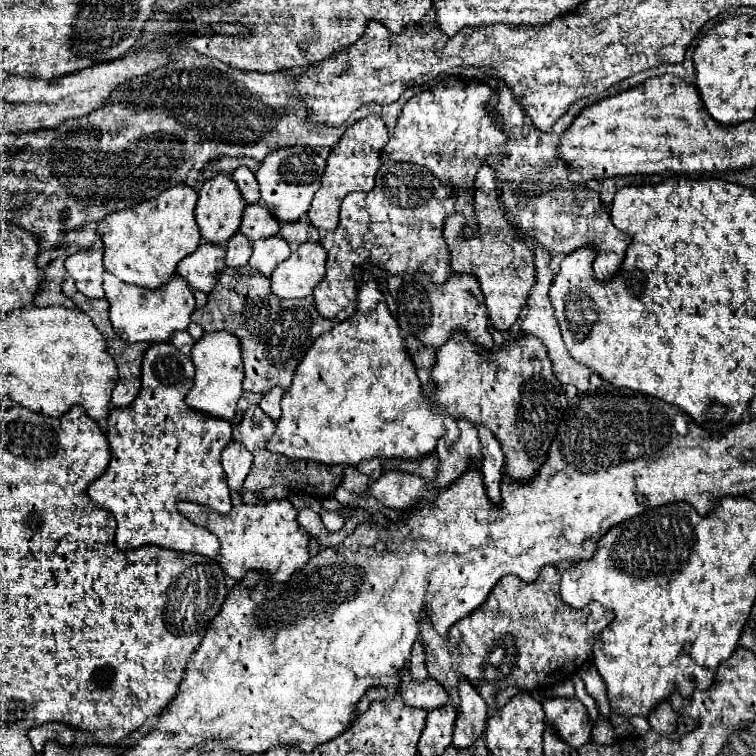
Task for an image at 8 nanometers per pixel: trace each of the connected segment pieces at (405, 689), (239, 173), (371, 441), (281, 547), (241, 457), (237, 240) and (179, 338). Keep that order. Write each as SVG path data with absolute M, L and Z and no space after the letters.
M404 679L400 683L400 695L404 697L404 703L408 703L416 709L424 709L424 711L440 709L450 703L446 689L436 679L426 679L422 683Z
M238 167L232 173L232 181L238 185L238 189L240 189L246 205L258 203L258 181L256 181L254 173L248 167Z
M364 271L358 283L356 313L346 321L334 325L332 331L322 333L304 355L294 373L292 387L282 397L282 417L276 423L276 433L268 441L270 453L280 453L290 459L310 459L322 465L356 467L364 459L422 459L434 453L438 439L446 439L448 447L458 441L456 421L452 421L452 417L448 415L442 415L422 395L422 389L430 389L430 393L434 389L430 369L434 365L436 351L420 345L420 341L416 341L414 337L406 337L406 341L400 337L398 323L390 315L384 295L376 285L378 283L372 273Z
M288 499L268 501L264 505L234 505L228 515L220 515L210 507L196 505L190 501L180 501L178 513L188 517L194 525L206 527L212 531L220 541L220 551L216 561L224 569L224 573L236 581L240 581L248 571L264 571L268 581L272 583L286 583L290 575L304 567L310 559L308 541L310 535L298 525L296 515L298 511L292 507Z
M232 441L224 451L222 451L222 467L226 471L228 487L230 491L244 491L244 479L250 471L252 465L252 453L244 449L238 441Z
M236 233L232 237L232 241L228 241L226 265L234 267L234 269L240 269L240 267L244 267L248 263L250 255L252 255L252 243L242 233Z
M176 331L170 339L172 345L176 345L176 349L180 349L184 355L190 355L192 351L192 345L194 345L194 339L190 337L188 331Z

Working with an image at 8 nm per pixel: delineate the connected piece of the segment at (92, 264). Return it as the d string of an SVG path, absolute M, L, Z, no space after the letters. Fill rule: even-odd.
M78 251L70 257L66 257L66 269L70 277L76 283L76 289L84 293L90 299L102 299L104 289L102 289L102 273L104 273L104 263L102 263L102 251Z

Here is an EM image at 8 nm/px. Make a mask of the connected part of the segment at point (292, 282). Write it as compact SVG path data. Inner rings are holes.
M302 243L272 273L272 293L282 299L310 297L326 275L326 253L320 243Z

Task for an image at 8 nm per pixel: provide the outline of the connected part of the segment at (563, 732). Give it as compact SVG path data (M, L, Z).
M548 699L542 703L546 723L556 731L556 735L570 747L580 749L590 741L592 723L588 719L586 707L574 699Z

